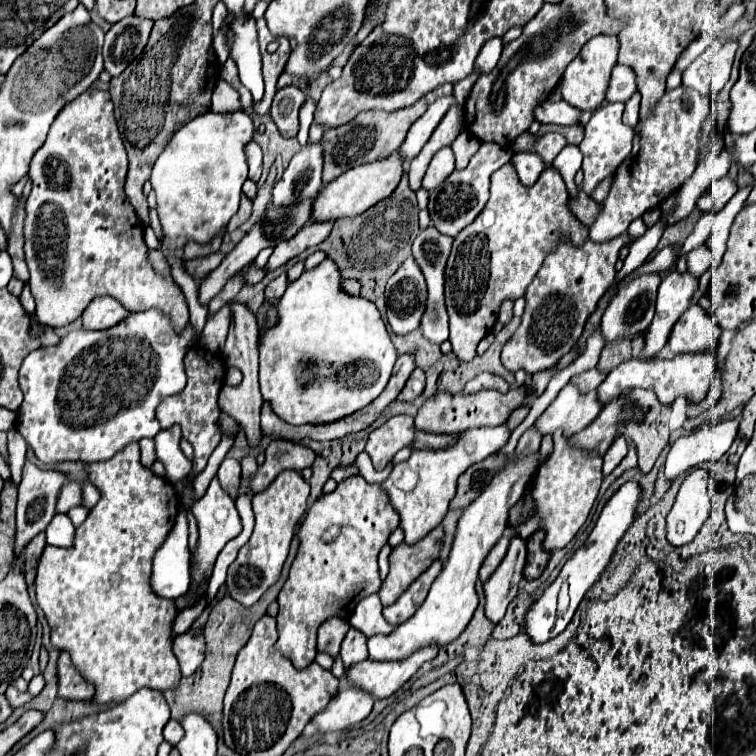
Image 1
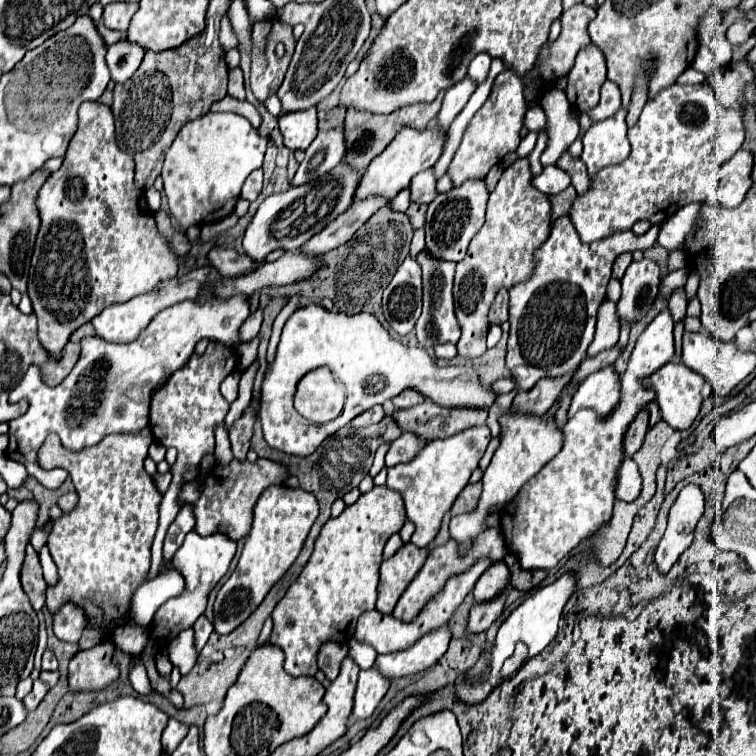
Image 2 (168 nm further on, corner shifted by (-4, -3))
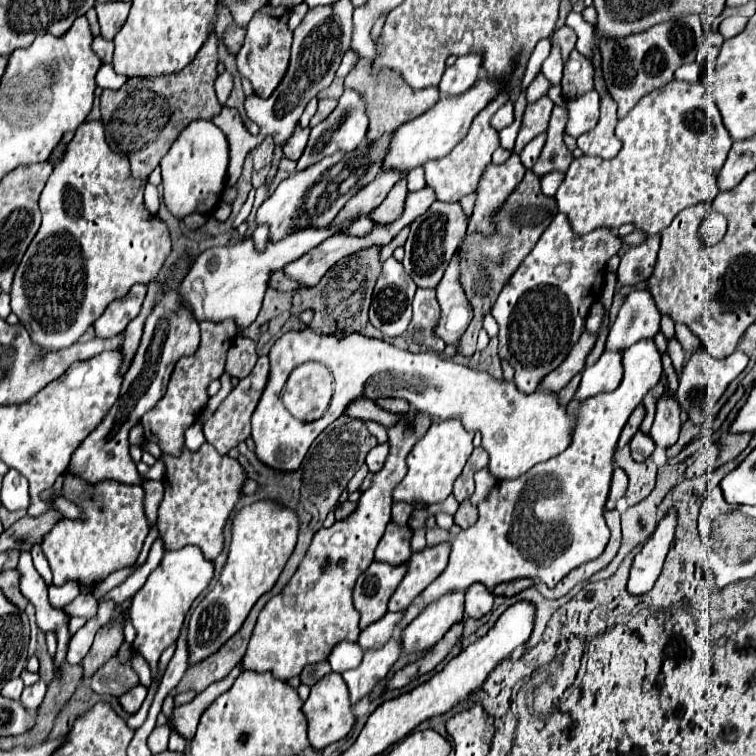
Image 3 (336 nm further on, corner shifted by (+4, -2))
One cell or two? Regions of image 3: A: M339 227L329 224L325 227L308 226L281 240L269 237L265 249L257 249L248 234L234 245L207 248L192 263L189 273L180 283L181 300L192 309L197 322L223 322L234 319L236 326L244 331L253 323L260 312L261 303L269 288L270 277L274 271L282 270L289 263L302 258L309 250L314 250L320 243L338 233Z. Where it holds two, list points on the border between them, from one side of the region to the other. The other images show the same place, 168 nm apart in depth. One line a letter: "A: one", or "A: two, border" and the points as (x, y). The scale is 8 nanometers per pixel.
A: one

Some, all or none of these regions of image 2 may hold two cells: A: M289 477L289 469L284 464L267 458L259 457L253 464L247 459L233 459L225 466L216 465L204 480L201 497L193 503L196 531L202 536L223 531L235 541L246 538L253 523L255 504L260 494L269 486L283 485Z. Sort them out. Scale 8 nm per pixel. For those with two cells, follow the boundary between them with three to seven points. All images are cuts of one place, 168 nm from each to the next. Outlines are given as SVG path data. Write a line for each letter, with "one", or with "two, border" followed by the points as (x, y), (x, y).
A: one

